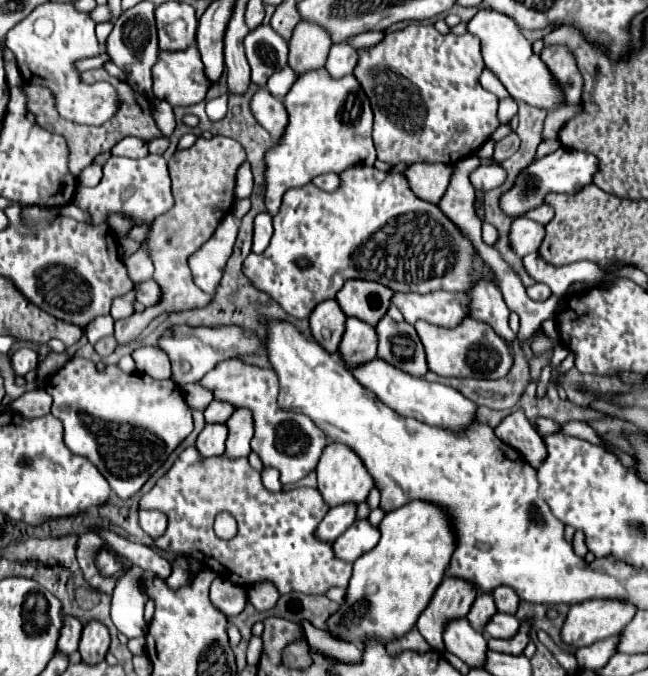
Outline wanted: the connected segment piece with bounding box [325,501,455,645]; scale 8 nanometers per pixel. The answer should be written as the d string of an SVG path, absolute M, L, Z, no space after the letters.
M411 501L383 517L379 543L353 563L345 603L327 621L325 629L355 645L379 641L387 645L411 631L441 583L455 549L449 517L435 505Z

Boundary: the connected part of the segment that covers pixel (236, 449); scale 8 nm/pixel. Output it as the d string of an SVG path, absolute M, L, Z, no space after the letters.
M237 409L229 421L229 435L227 435L227 443L225 443L225 457L227 459L241 459L247 457L251 453L249 441L253 437L253 419L251 413L247 409Z

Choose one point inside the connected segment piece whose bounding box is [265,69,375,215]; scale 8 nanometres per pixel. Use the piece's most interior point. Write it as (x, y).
(330, 120)

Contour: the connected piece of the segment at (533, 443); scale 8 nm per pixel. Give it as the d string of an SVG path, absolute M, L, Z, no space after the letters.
M515 411L509 417L505 417L495 427L495 435L503 443L509 443L513 449L517 449L529 465L539 467L539 463L545 461L545 455L547 455L545 441L537 435L537 431L523 415L523 411Z

